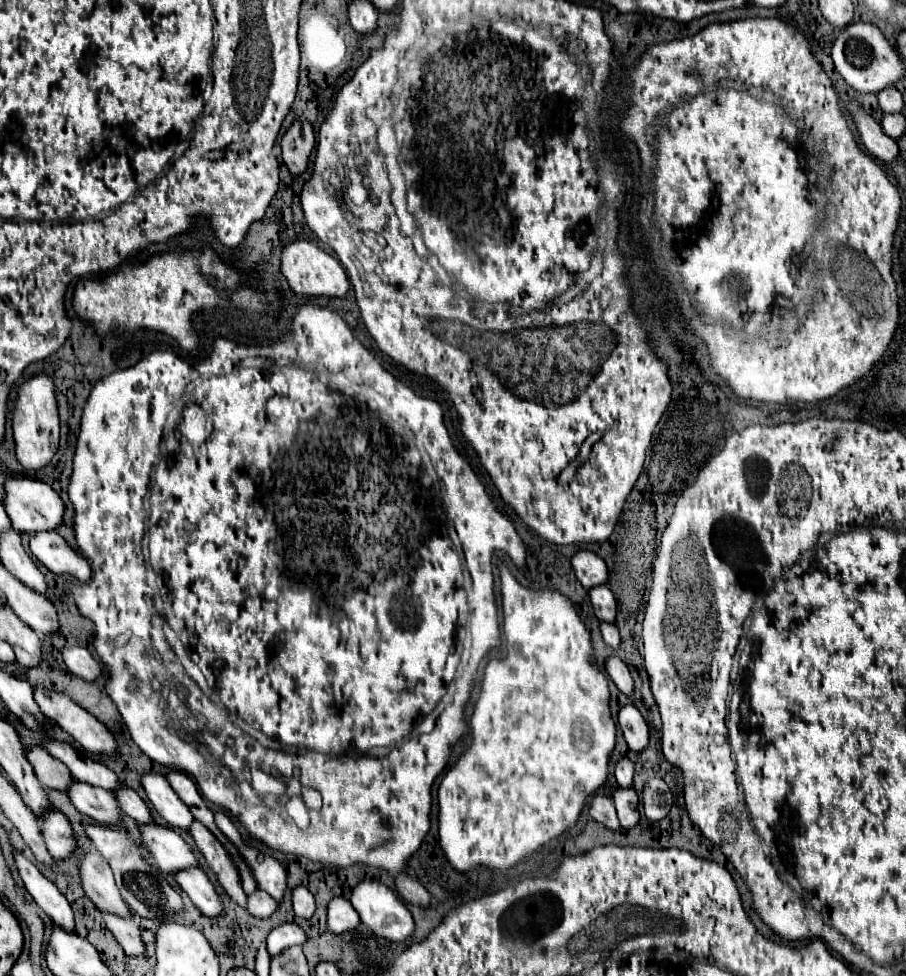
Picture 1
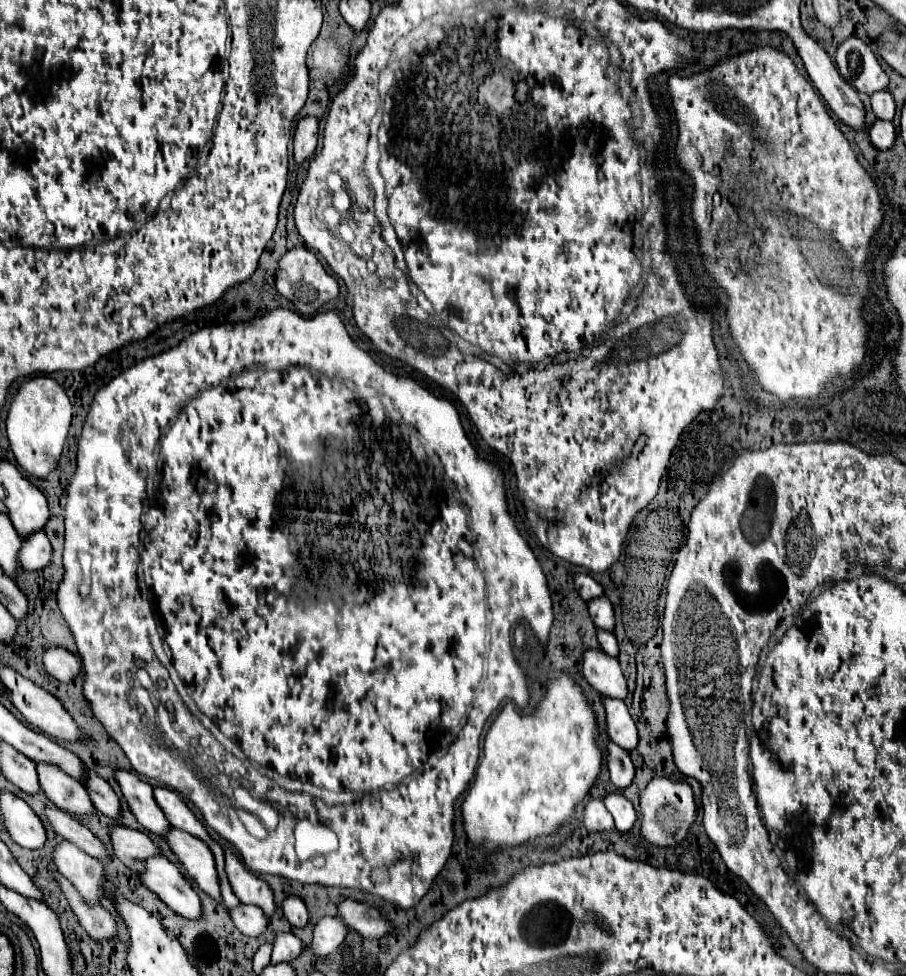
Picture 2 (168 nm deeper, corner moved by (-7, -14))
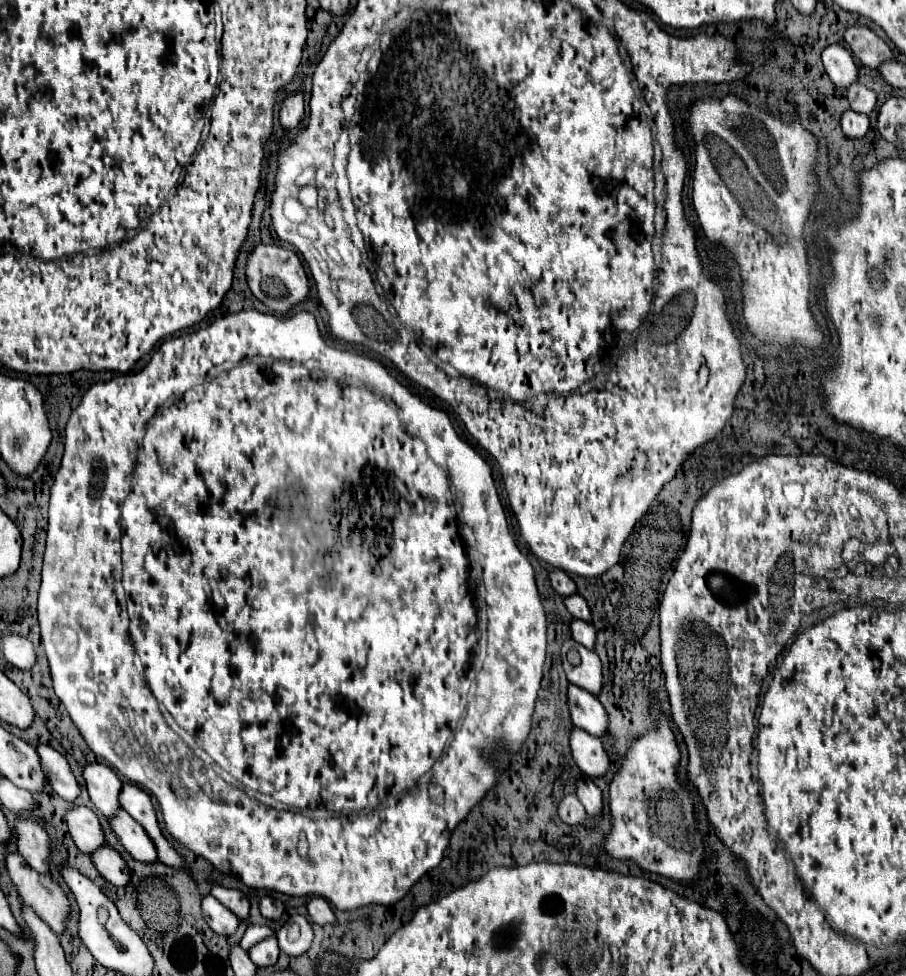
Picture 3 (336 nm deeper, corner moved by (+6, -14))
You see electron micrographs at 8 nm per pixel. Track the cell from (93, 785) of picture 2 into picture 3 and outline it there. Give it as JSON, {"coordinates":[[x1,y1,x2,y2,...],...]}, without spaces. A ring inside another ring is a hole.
{"coordinates":[[34,745,40,761,42,761,42,773,48,781,48,785,66,801,74,801,80,793,80,787,66,763,66,759,54,751,50,745]]}

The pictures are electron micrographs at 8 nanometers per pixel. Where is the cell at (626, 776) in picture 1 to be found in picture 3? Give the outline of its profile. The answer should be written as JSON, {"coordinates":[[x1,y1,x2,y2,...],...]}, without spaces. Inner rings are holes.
{"coordinates":[[570,729,570,749,572,759,580,771,588,777,602,777,608,771,608,755,598,737,588,735,584,729]]}

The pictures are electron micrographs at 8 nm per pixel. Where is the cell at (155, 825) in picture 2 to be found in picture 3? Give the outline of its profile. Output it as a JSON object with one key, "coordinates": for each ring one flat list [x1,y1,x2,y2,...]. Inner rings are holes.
{"coordinates":[[102,763,86,765,82,769,82,777,92,803,102,815,110,817,120,809,120,805,116,803,116,795,120,795,122,781,108,765,102,765]]}

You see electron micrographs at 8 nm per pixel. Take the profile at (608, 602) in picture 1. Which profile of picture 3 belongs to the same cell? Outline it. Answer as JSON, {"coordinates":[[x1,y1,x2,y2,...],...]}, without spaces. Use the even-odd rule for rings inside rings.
{"coordinates":[[578,593,570,595,570,597,564,597,564,605,568,609,568,613,574,617,574,619,582,619,582,621,592,621,592,615,590,615,590,609,588,609,588,603,584,601,584,597,580,597]]}

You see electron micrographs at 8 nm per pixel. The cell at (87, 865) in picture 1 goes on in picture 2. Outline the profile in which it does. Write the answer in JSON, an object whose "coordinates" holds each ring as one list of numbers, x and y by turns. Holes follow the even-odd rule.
{"coordinates":[[61,841,55,849,55,865,85,901,101,903,101,899,105,899,105,867,101,861,73,847,69,841]]}

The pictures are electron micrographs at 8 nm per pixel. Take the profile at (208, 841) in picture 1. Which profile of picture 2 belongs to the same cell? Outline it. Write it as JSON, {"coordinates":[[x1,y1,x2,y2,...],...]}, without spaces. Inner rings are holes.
{"coordinates":[[173,829,165,839,169,841,171,849,177,853,179,861,185,865,189,877,195,879,195,883,207,895,223,903,221,889,219,889,219,875,209,845,199,837,193,837,191,833,185,833,181,829]]}

